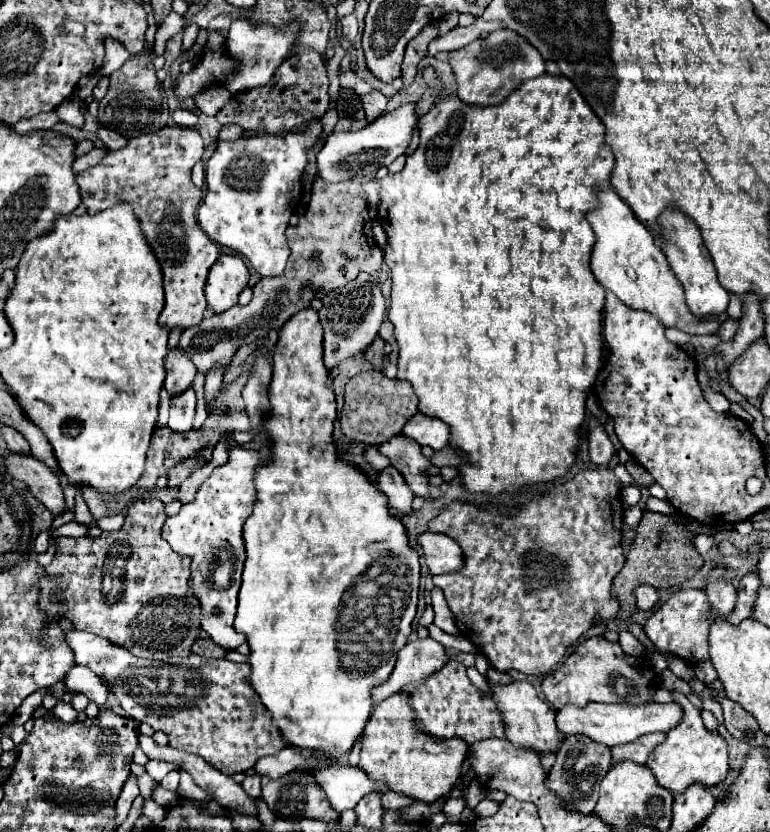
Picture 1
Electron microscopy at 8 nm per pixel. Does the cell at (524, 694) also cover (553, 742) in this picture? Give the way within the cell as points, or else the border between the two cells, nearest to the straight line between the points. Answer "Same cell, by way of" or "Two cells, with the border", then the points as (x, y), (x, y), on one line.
Same cell, by way of (539, 716)

